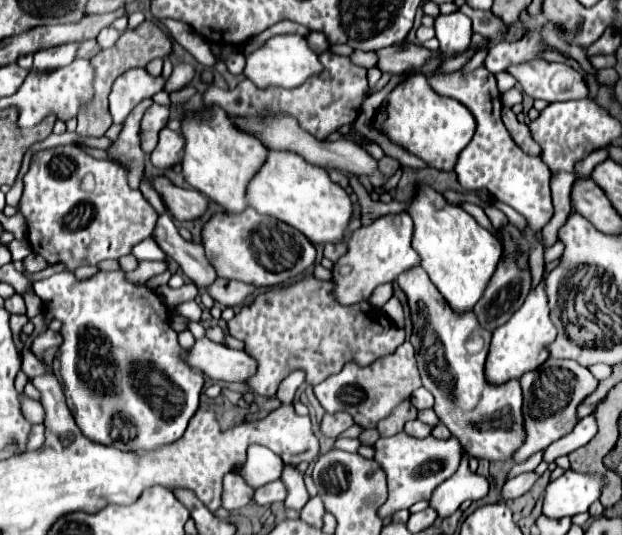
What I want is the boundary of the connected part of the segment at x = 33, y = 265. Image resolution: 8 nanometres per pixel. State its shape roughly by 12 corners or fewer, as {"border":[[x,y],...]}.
{"border":[[36,253],[24,259],[28,273],[38,273],[48,267]]}

